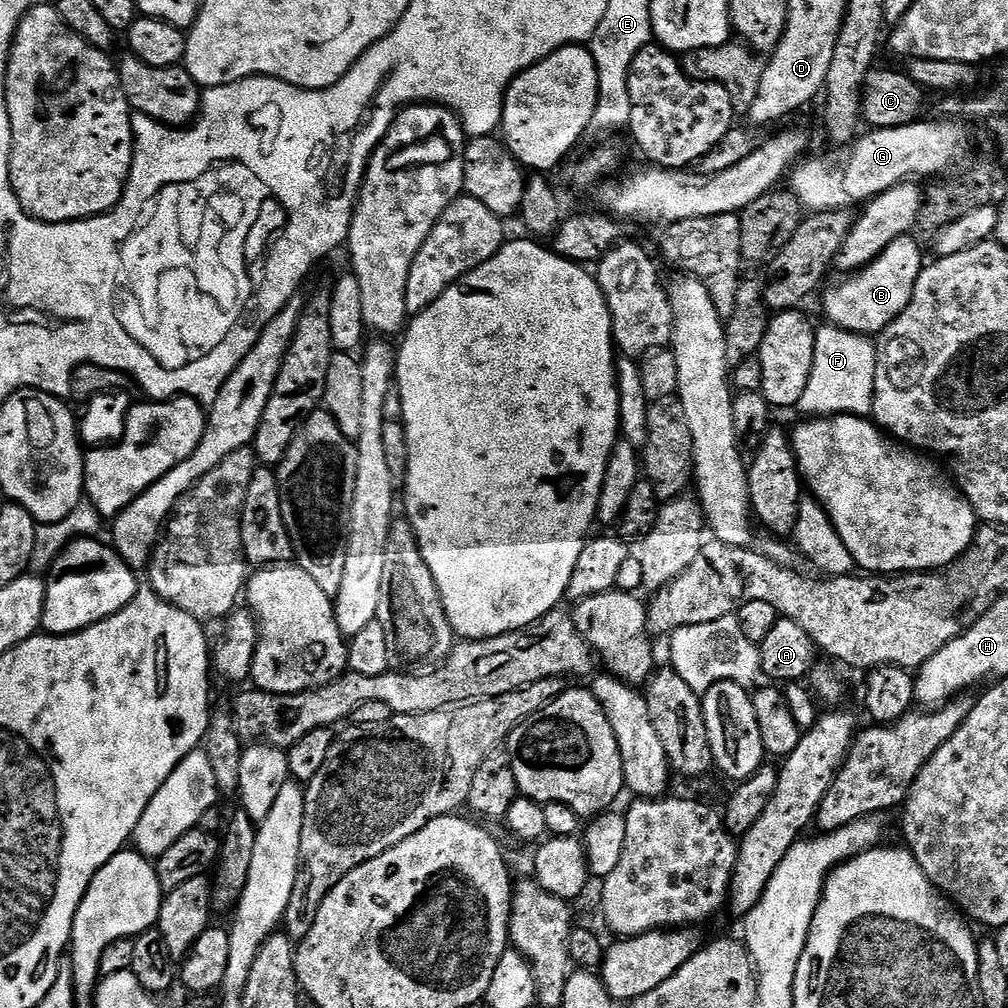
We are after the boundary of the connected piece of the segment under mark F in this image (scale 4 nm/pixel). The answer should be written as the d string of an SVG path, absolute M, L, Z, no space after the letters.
M831 326L823 327L816 328L810 382L806 382L806 390L802 390L799 411L804 411L803 415L808 418L837 414L867 417L872 411L876 345L869 337L860 336L856 332L847 332Z

